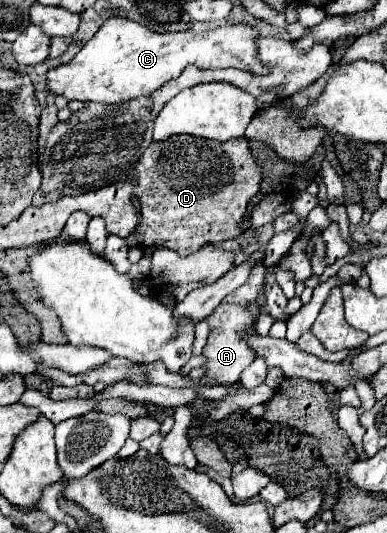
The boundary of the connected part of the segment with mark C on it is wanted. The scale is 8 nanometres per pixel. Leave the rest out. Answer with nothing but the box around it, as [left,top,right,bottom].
[46,19,268,103]

